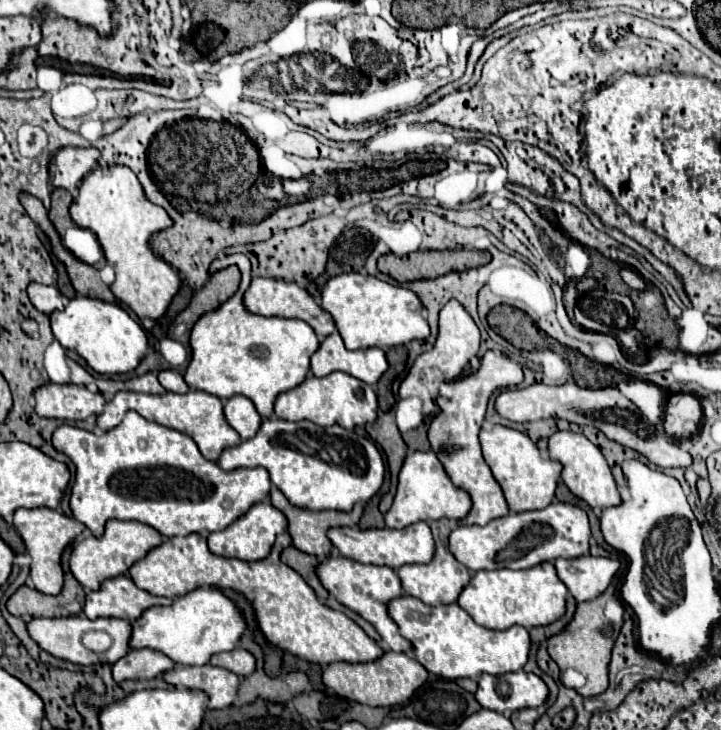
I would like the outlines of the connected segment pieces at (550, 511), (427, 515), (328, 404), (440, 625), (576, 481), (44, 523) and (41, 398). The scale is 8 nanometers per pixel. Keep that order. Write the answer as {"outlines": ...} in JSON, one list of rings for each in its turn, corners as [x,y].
{"outlines":[[[[554,501],[540,511],[524,511],[498,517],[484,527],[480,525],[454,527],[450,533],[450,553],[470,571],[504,567],[528,569],[556,557],[566,559],[582,557],[588,553],[588,541],[590,527],[586,513],[576,505]]],[[[414,451],[406,455],[404,465],[398,475],[398,489],[390,511],[384,515],[386,527],[404,529],[406,525],[418,521],[434,521],[434,519],[460,519],[470,511],[470,497],[466,491],[452,485],[450,477],[446,475],[442,463],[434,455],[434,451]]],[[[334,371],[326,377],[314,377],[310,375],[304,383],[298,387],[284,391],[276,397],[274,403],[274,415],[280,419],[294,419],[294,421],[312,421],[320,427],[330,427],[330,425],[340,425],[344,429],[354,429],[356,425],[366,425],[376,419],[378,413],[378,401],[376,393],[370,385],[364,385],[356,377]]],[[[402,595],[388,603],[388,615],[398,625],[400,635],[412,643],[414,659],[424,665],[428,673],[444,679],[478,679],[482,673],[502,675],[522,669],[528,661],[530,635],[522,625],[512,625],[504,631],[486,629],[474,623],[458,603],[426,605],[416,597]]],[[[558,431],[550,437],[548,441],[548,453],[552,461],[562,463],[562,481],[564,485],[582,501],[586,501],[596,515],[602,513],[602,509],[618,505],[620,495],[612,477],[612,471],[600,453],[600,449],[590,443],[582,433],[572,433],[572,431]]],[[[34,507],[34,509],[18,509],[14,513],[14,525],[24,539],[26,551],[32,557],[30,563],[30,579],[34,581],[34,587],[46,595],[58,595],[62,589],[64,573],[60,567],[60,555],[64,547],[74,541],[74,535],[80,535],[84,531],[84,525],[76,519],[64,515],[62,511],[48,509],[48,507]]],[[[46,383],[34,391],[36,413],[66,421],[80,421],[88,415],[98,415],[106,403],[100,393],[90,393],[80,385]]]]}

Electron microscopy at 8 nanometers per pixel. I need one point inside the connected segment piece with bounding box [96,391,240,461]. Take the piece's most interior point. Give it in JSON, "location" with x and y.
{"location":[198,414]}

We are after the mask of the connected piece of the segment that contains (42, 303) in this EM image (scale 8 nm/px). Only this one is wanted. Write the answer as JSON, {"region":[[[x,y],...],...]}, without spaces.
{"region":[[[30,283],[28,285],[28,297],[30,297],[32,305],[46,315],[54,309],[62,309],[62,295],[54,285]]]}

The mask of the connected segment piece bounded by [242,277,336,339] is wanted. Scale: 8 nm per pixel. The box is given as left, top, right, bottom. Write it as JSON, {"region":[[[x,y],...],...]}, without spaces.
{"region":[[[254,277],[250,287],[246,289],[244,293],[244,299],[242,299],[246,311],[250,313],[256,313],[256,315],[266,315],[266,317],[294,317],[294,319],[302,319],[306,321],[314,333],[324,339],[326,335],[330,335],[336,327],[334,327],[334,321],[330,317],[330,313],[322,311],[314,299],[306,293],[304,287],[296,285],[296,283],[286,283],[286,281],[280,281],[280,279],[266,279],[266,277]]]}

